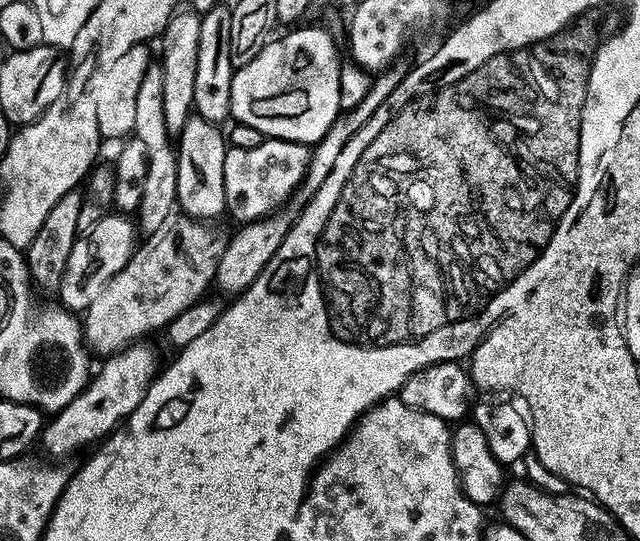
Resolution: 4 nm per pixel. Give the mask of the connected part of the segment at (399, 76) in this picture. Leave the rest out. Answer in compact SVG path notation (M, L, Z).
M386 70L380 73L374 79L371 94L367 94L367 98L363 98L363 106L359 106L354 112L342 115L335 122L332 130L321 139L320 144L312 149L309 172L305 175L305 182L294 195L287 210L282 210L266 219L257 220L254 224L246 224L240 229L242 232L237 237L232 237L228 248L217 263L215 288L218 293L226 294L225 292L227 292L231 294L230 296L240 295L257 281L259 274L263 274L263 270L269 265L271 258L275 258L275 254L279 254L279 246L283 246L287 234L297 223L297 217L305 211L314 194L323 186L323 182L327 182L327 178L331 178L331 170L335 170L335 162L339 162L339 154L343 154L347 142L351 142L351 138L355 138L355 134L359 134L359 130L363 130L363 126L367 126L367 122L371 122L373 115L384 104L389 103L395 89L405 81L406 73L397 71Z

